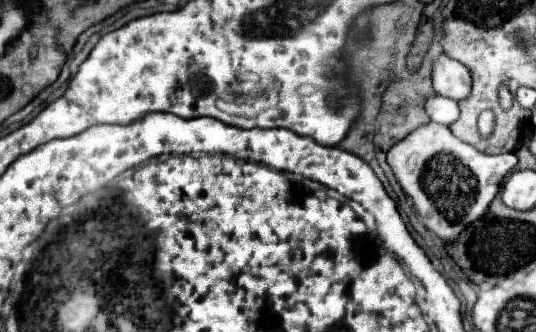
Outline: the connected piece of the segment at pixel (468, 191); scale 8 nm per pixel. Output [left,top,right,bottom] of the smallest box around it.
[387,123,517,245]

